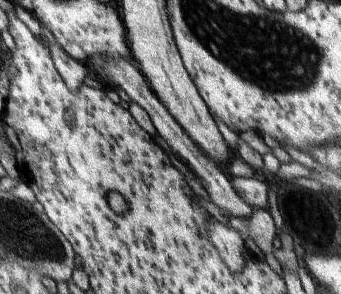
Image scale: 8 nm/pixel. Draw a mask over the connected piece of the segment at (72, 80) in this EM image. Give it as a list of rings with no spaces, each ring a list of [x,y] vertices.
[[[43,23],[40,24],[43,34],[50,42],[48,48],[51,60],[53,60],[53,66],[57,69],[67,88],[70,91],[77,91],[81,84],[83,84],[83,80],[87,74],[85,64],[66,53],[61,45],[57,43],[50,29],[47,29]]]

